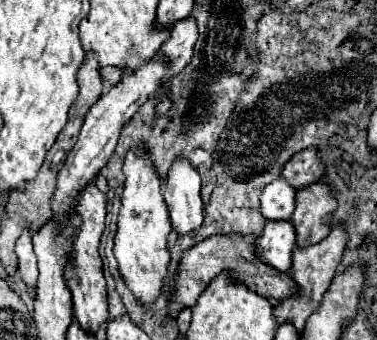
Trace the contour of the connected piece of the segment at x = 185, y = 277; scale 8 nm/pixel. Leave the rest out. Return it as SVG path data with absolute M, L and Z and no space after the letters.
M208 237L200 245L194 245L192 249L186 249L186 253L182 253L182 259L178 263L178 275L174 281L174 291L170 295L170 317L176 319L182 309L194 307L200 293L224 269L230 271L230 277L234 281L242 281L250 291L258 293L260 297L272 297L280 301L282 297L290 297L294 293L294 283L286 273L278 273L276 269L268 269L268 265L258 263L258 257L254 257L254 243L246 243L244 237Z

